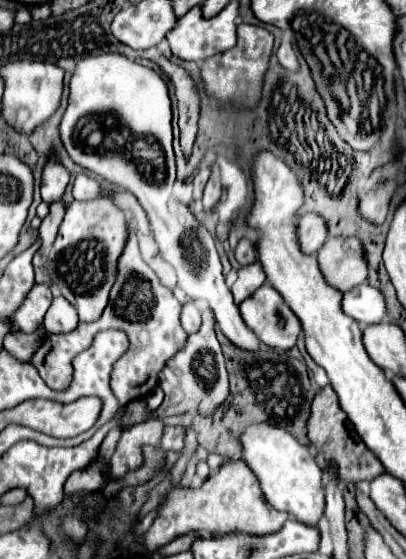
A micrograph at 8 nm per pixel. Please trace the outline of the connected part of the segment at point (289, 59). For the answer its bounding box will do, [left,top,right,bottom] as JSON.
[276,43,298,71]

